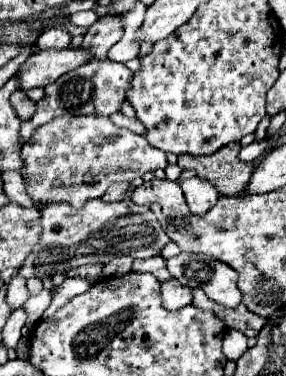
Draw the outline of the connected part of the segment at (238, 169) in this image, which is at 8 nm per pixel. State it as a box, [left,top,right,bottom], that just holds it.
[178,143,254,195]

